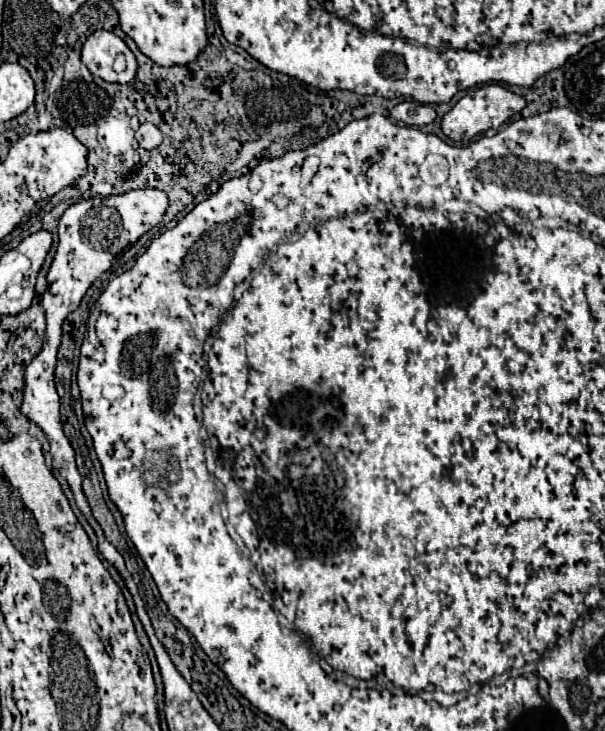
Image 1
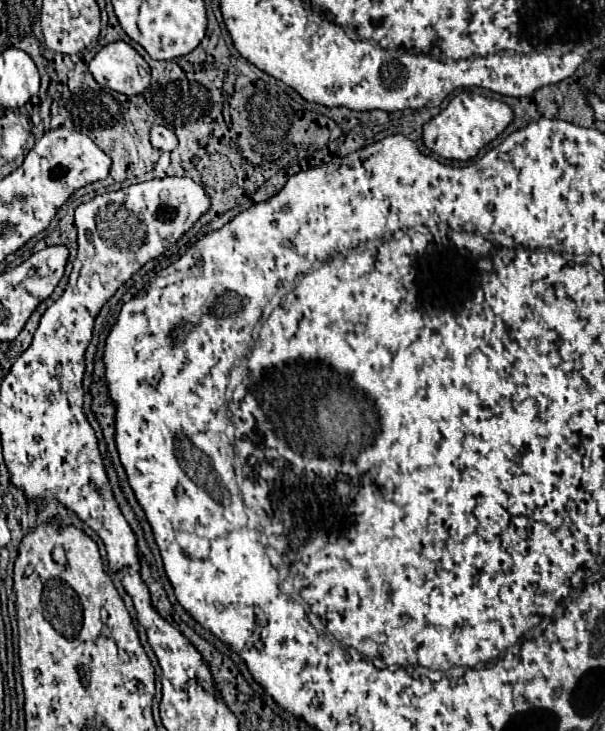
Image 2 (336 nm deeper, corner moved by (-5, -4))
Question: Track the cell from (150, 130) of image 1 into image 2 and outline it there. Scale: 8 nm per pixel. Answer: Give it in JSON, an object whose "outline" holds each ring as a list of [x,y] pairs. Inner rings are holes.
{"outline":[[[161,125],[151,127],[151,145],[161,151],[173,151],[177,147],[177,137],[173,131]]]}

